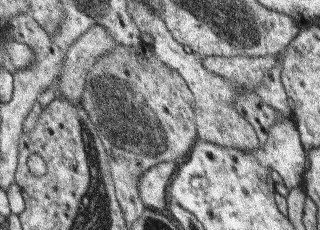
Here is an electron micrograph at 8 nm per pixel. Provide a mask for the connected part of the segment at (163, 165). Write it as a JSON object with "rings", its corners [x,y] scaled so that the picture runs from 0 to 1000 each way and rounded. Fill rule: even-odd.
{"rings":[[[550,700],[497,704],[484,722],[463,730],[434,778],[431,835],[441,874],[456,904],[478,913],[522,909],[516,857],[522,800],[541,765],[553,722]]]}

